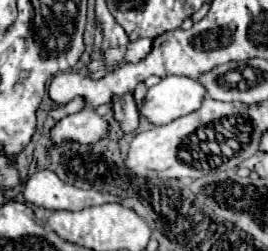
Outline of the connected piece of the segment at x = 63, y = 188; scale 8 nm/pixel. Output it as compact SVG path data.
M51 170L35 172L27 180L23 194L27 202L47 210L83 210L87 206L99 206L105 202L119 202L117 196L83 190L73 184L61 182L59 176Z

